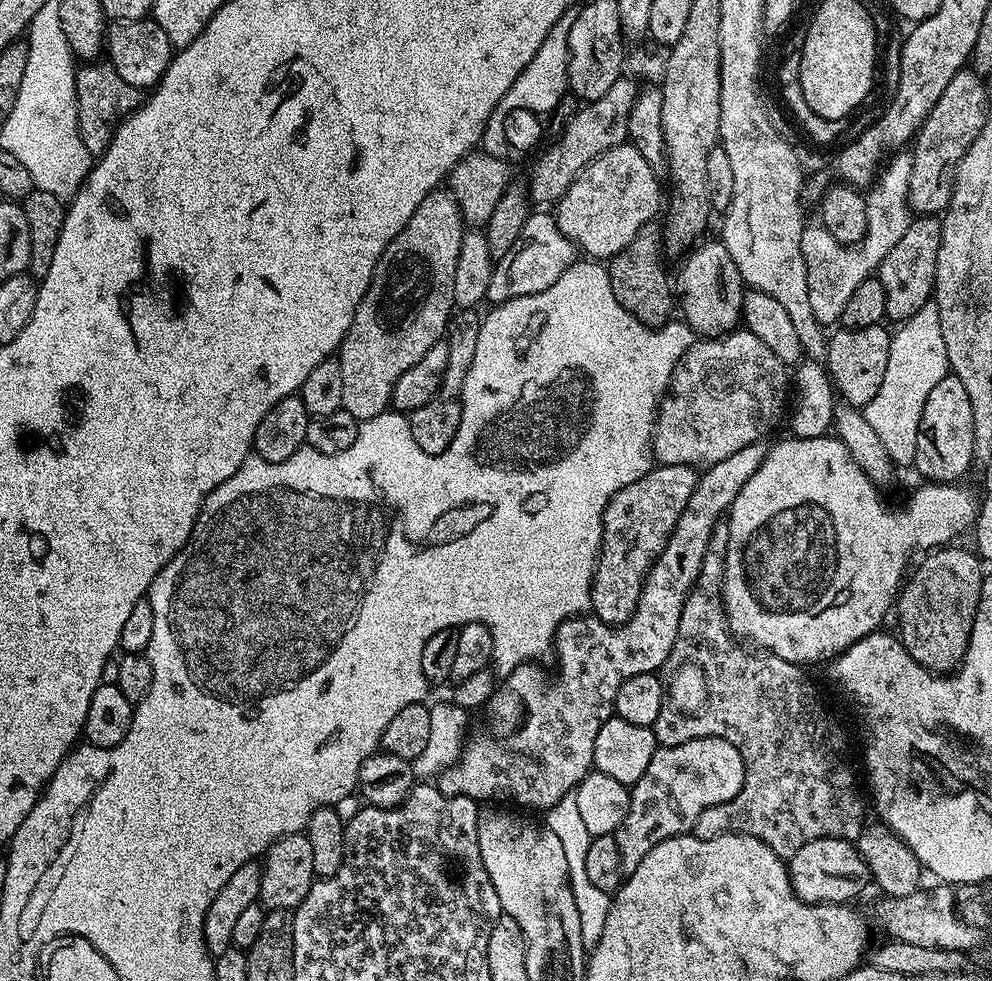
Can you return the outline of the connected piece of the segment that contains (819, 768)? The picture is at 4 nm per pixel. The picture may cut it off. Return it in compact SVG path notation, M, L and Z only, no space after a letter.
M741 646L736 651L736 676L740 676L740 718L732 718L732 745L742 754L744 785L730 802L710 806L698 814L694 834L699 840L723 836L725 832L741 832L758 838L781 858L791 858L806 842L833 836L859 841L866 827L864 800L856 785L856 776L844 757L848 740L836 720L824 709L816 688L804 677L805 669L778 658L772 652L749 650Z

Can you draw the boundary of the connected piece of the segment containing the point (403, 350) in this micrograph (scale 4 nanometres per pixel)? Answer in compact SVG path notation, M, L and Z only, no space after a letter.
M447 190L429 192L414 210L410 222L386 246L378 258L370 286L354 314L354 322L340 343L338 359L342 366L342 402L356 420L369 420L382 414L391 405L392 387L420 361L422 354L434 346L434 342L445 339L448 322L454 315L454 270L460 243L466 225L458 202Z

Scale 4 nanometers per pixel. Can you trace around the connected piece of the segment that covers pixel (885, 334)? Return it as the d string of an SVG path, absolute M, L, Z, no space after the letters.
M883 323L861 328L841 327L827 337L828 354L826 369L831 377L831 386L838 393L843 403L851 404L853 408L863 409L864 405L878 394L882 386L882 377L886 374L886 361L890 359L890 342L892 332L884 329Z

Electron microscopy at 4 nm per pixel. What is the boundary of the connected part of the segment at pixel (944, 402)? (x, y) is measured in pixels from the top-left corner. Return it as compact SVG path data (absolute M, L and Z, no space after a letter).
M948 375L930 390L930 398L926 398L926 406L922 410L922 422L918 426L918 450L916 451L915 471L924 475L923 479L928 482L956 482L968 472L968 467L973 467L974 461L974 414L970 410L970 398L966 395L966 389L958 378Z

